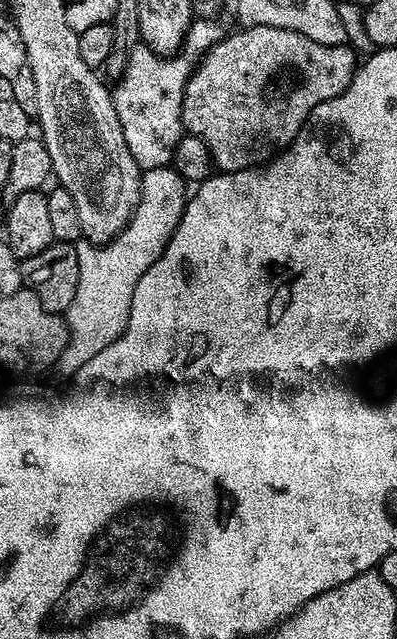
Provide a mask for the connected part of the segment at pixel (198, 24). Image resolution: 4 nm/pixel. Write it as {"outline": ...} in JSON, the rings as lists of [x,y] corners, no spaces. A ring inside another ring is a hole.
{"outline":[[[223,17],[211,18],[194,18],[191,22],[190,27],[187,29],[187,34],[184,37],[184,42],[181,46],[182,53],[175,53],[171,56],[163,55],[152,52],[146,45],[140,43],[129,53],[127,60],[127,66],[125,66],[124,73],[131,74],[131,79],[135,79],[136,73],[145,72],[148,76],[144,81],[131,81],[133,83],[133,89],[129,93],[129,89],[119,83],[113,93],[113,100],[116,105],[116,113],[119,114],[120,118],[124,122],[124,126],[135,133],[145,131],[149,137],[127,137],[128,147],[134,155],[140,170],[146,171],[148,169],[162,169],[168,166],[174,158],[174,150],[167,146],[169,137],[178,142],[185,135],[185,126],[183,124],[183,101],[184,91],[187,88],[188,79],[194,72],[195,62],[200,58],[203,53],[207,52],[217,44],[219,41],[223,41],[231,32],[231,26],[223,20]],[[151,80],[159,83],[165,87],[165,83],[175,83],[175,97],[173,97],[173,91],[171,91],[171,85],[169,89],[161,89],[161,95],[163,99],[161,101],[147,101],[143,99],[139,105],[135,105],[135,97],[141,95],[141,97],[147,97],[149,93],[148,84]],[[151,121],[175,121],[175,127],[173,127],[173,135],[169,135],[169,131],[165,131],[165,125],[157,127],[157,123],[153,125]]]}

